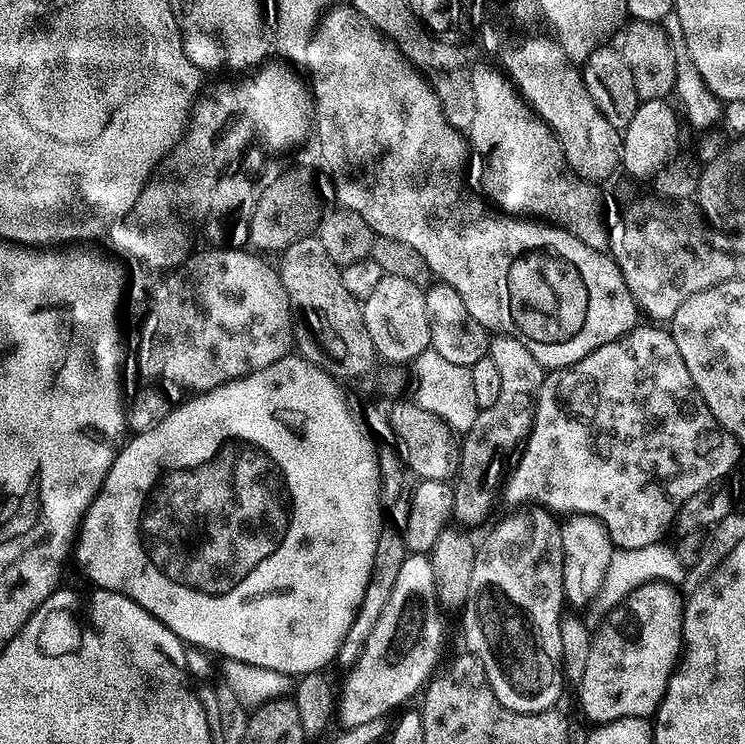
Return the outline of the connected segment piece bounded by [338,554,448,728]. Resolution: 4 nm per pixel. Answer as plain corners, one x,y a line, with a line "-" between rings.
409,554
398,570
398,578
390,590
386,610
382,610
382,618
374,622
374,630
370,630
370,638
366,638
366,646
358,662
347,671
344,704
342,700
338,712
344,728
362,726
362,722
384,720
387,712
395,713
403,709
407,705
404,703
416,691
417,695
432,679
441,663
444,635
448,632
448,624
439,607
431,559
424,554

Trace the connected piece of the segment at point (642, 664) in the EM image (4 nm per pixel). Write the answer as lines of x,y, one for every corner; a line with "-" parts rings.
657,582
655,584
643,584
638,586
630,593
614,611
608,613
599,625
600,633
595,633
590,656
587,659
586,674
582,677
582,682
578,687
580,693
580,708
584,711
584,716
588,720
592,720
593,725
609,724
612,720
618,718
626,718
627,716
643,716
651,717
655,713
664,697
666,689
668,689
669,678
672,676
673,669
676,668
679,656
682,652
682,635
684,633
684,613
682,611
682,598
676,594
677,589
667,582

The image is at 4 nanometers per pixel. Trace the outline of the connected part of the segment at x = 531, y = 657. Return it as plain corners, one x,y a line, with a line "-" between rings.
541,507
515,512
518,513
498,523
485,538
484,545
479,545
474,570
470,570
468,599
462,604
463,647
482,662
488,684
502,706
515,712
546,712
557,707
556,699
566,691
559,633
563,608
566,608
562,586
562,534
557,519

